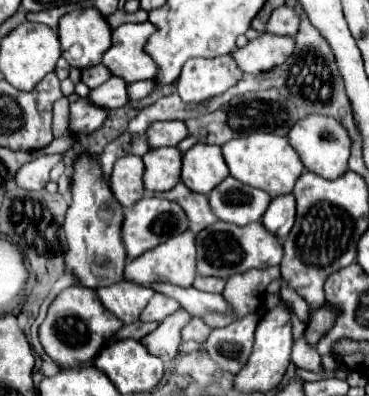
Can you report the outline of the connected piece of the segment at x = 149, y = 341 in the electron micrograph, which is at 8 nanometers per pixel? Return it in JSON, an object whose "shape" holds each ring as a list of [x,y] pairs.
{"shape":[[[179,308],[177,312],[169,314],[163,322],[159,322],[159,326],[141,340],[143,346],[149,348],[151,354],[159,356],[165,364],[169,364],[181,344],[181,330],[185,324],[189,324],[191,318],[193,316],[187,310]]]}

